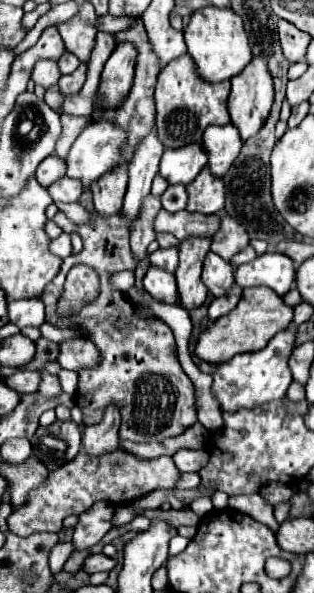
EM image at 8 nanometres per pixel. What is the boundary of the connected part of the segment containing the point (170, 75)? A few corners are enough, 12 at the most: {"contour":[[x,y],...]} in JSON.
{"contour":[[189,55],[163,67],[155,125],[169,149],[227,125],[229,81],[207,83]]}

